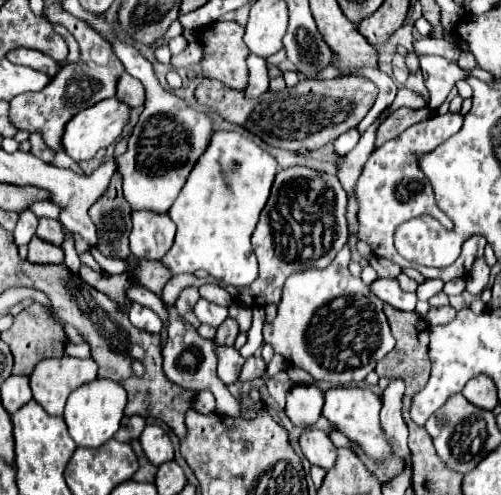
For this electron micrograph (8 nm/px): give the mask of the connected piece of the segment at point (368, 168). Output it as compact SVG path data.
M450 112L444 116L434 114L432 118L410 126L408 130L404 130L404 134L382 144L380 148L376 148L370 154L370 158L358 178L358 184L356 184L356 196L360 202L360 212L358 212L360 234L358 234L358 238L362 242L370 244L370 248L376 256L388 258L388 260L396 262L398 266L412 266L394 248L394 232L402 222L406 222L414 216L430 214L444 228L452 226L450 218L444 212L440 212L440 208L436 204L432 184L426 184L422 170L418 170L418 158L422 154L432 152L436 146L446 142L450 136L454 136L462 128L462 122L464 122L462 114L450 114Z

